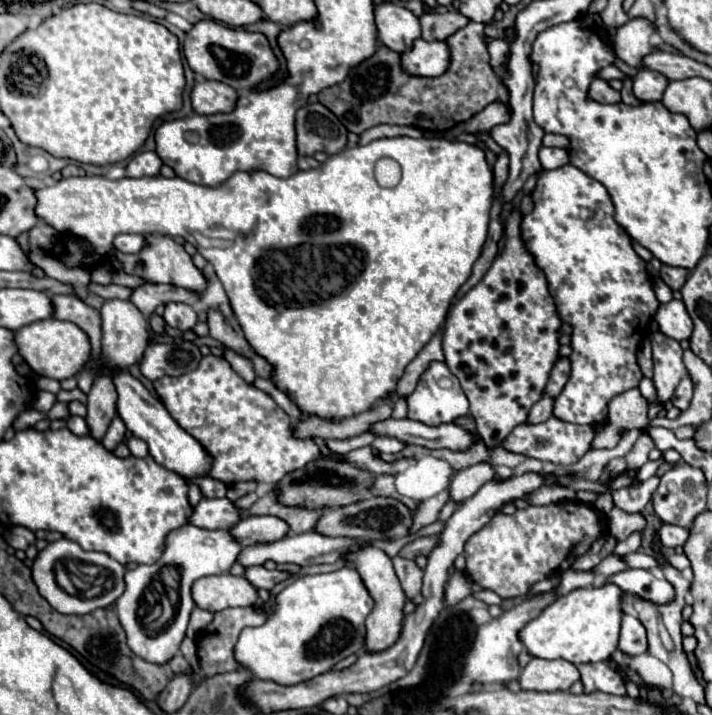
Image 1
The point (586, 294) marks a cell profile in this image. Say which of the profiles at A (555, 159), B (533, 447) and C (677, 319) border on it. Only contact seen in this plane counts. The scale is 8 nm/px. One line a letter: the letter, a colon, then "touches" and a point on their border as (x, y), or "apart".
A: touches (556, 167)
B: touches (573, 422)
C: touches (656, 311)

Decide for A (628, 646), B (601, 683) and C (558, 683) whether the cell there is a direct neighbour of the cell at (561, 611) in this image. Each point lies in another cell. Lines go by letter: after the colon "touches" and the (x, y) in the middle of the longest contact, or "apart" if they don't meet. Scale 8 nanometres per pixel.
A: touches (620, 629)
B: touches (591, 662)
C: touches (555, 659)

